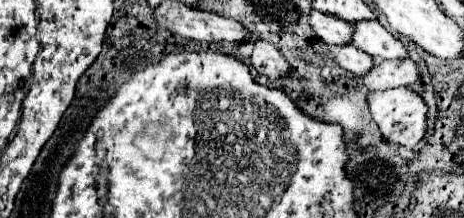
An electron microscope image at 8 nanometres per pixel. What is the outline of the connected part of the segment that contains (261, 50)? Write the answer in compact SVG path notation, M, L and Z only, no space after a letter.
M259 40L259 44L255 44L251 64L259 74L267 78L277 80L277 78L287 78L291 74L291 66L281 54L281 50L273 42L267 42L267 40Z

